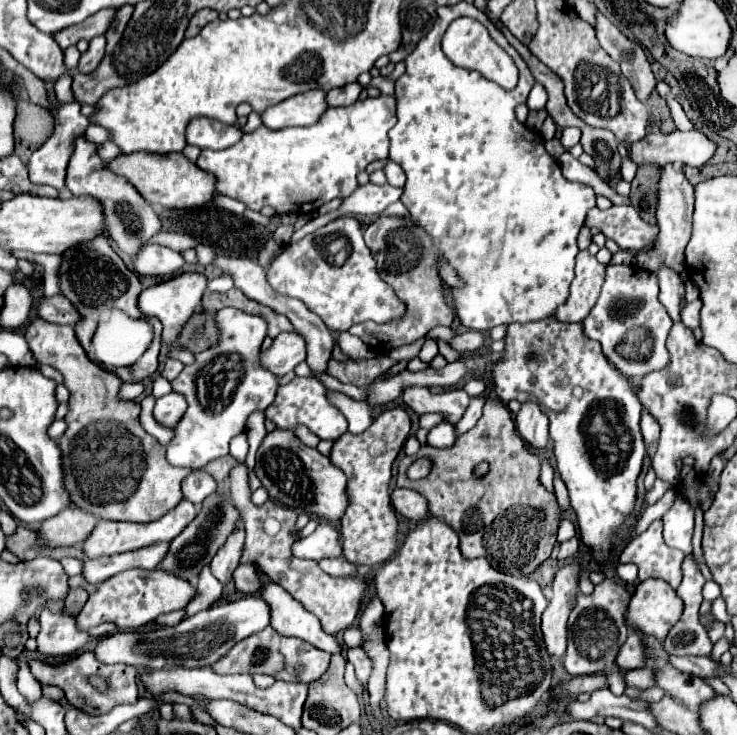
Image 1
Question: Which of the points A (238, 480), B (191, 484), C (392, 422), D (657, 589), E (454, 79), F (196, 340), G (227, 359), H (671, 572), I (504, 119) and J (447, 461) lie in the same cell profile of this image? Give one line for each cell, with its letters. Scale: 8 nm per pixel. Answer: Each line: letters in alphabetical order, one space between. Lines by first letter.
A
B
C
D
E I
F
G
H
J

